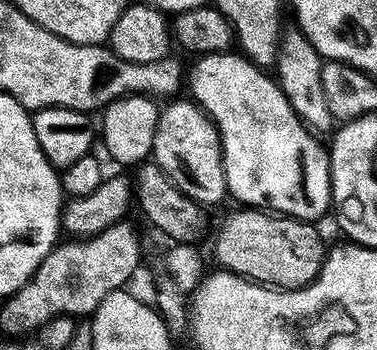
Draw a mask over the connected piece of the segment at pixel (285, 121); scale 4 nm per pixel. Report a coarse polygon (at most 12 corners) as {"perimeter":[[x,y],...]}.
{"perimeter":[[245,55],[188,82],[224,147],[229,195],[318,224],[330,156]]}

